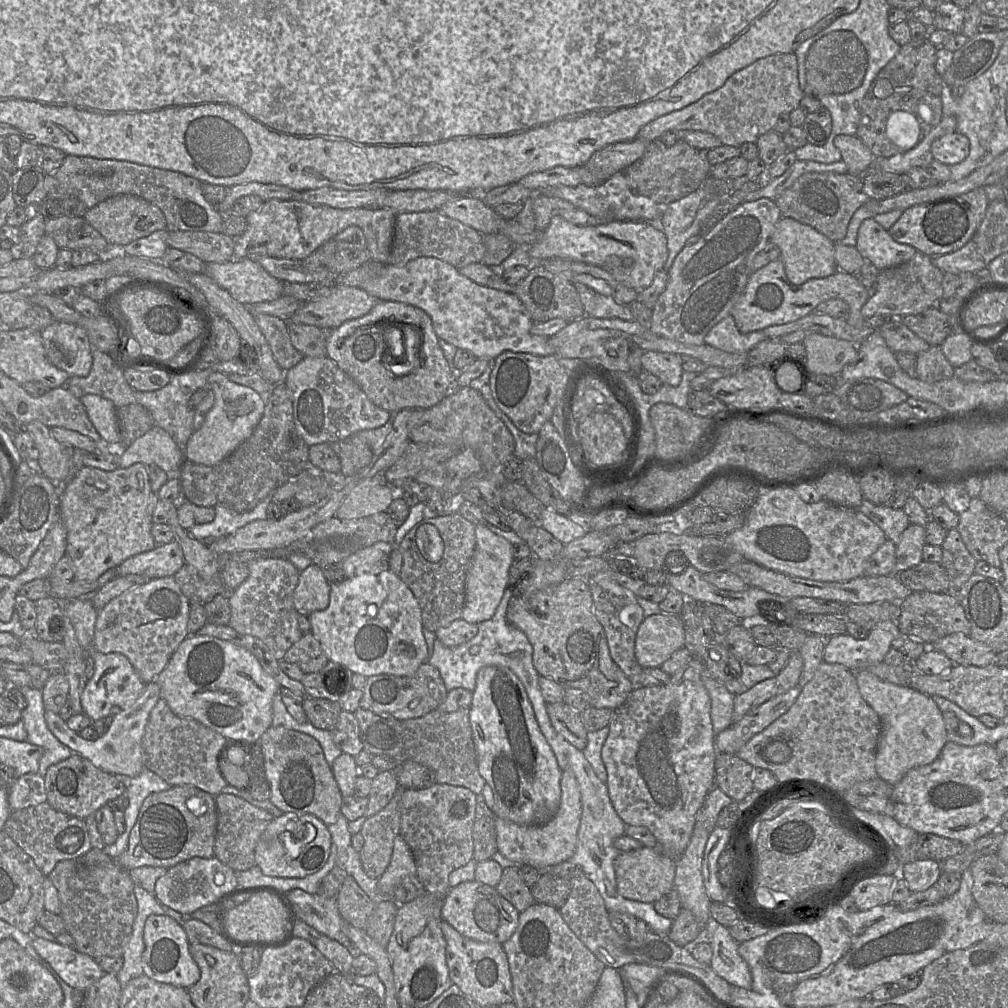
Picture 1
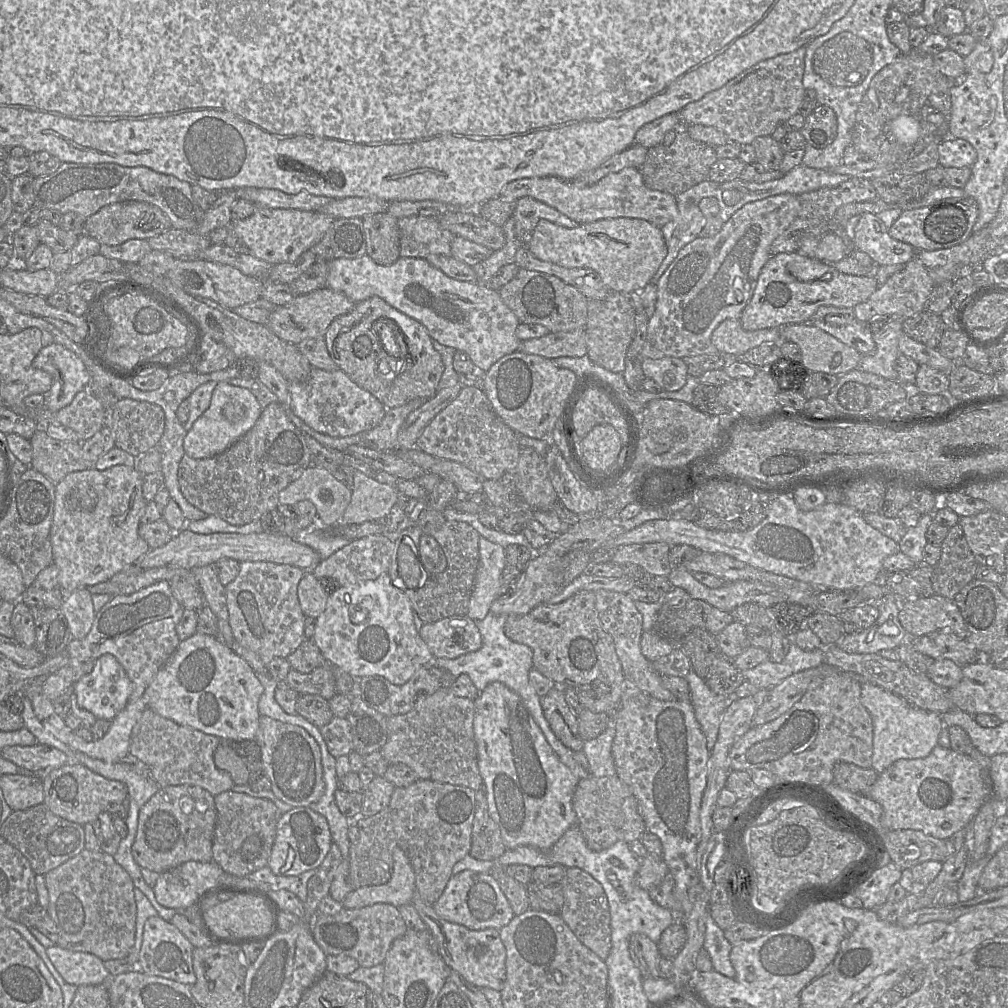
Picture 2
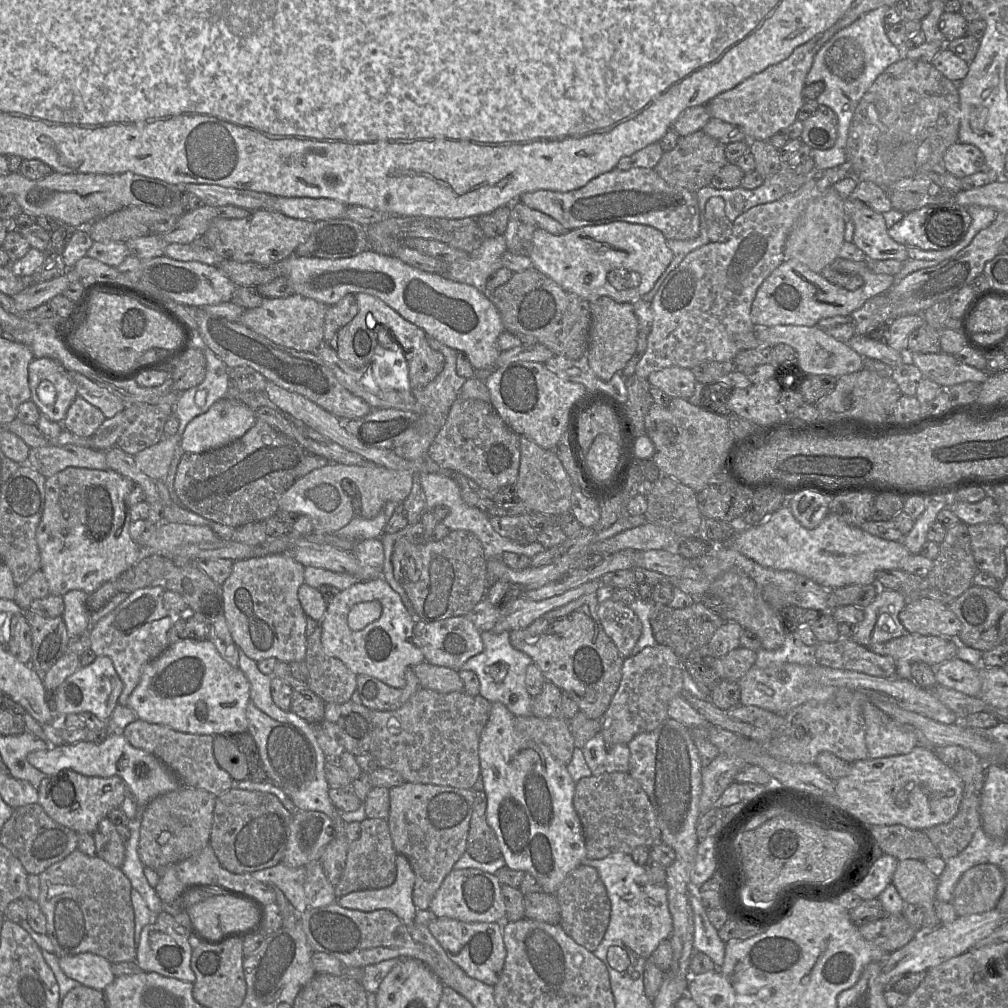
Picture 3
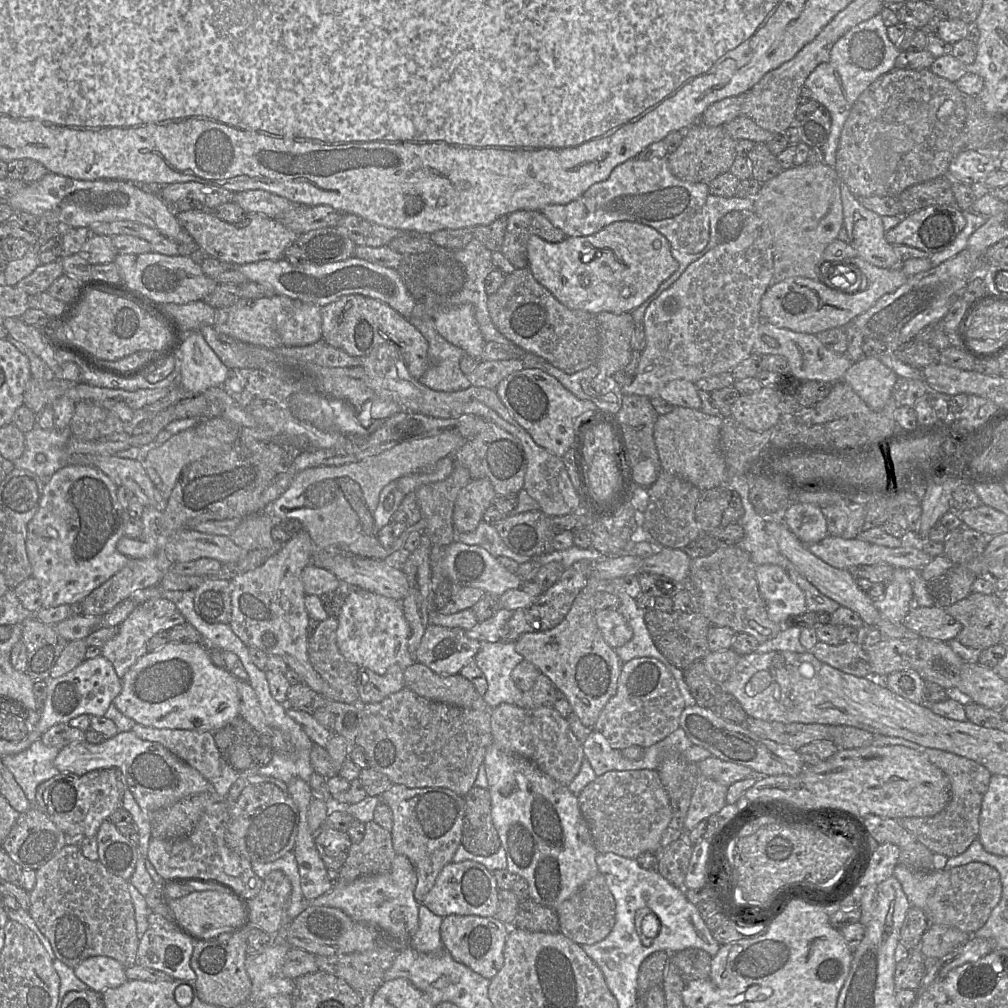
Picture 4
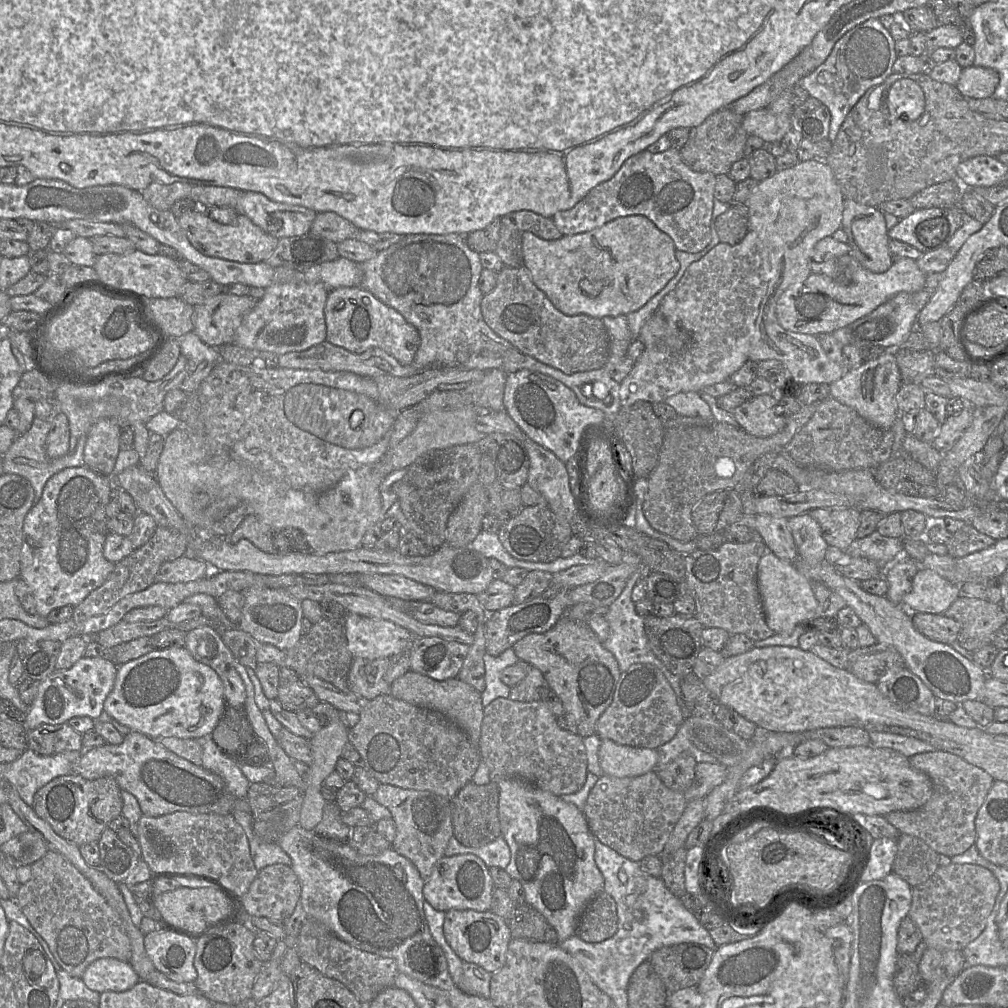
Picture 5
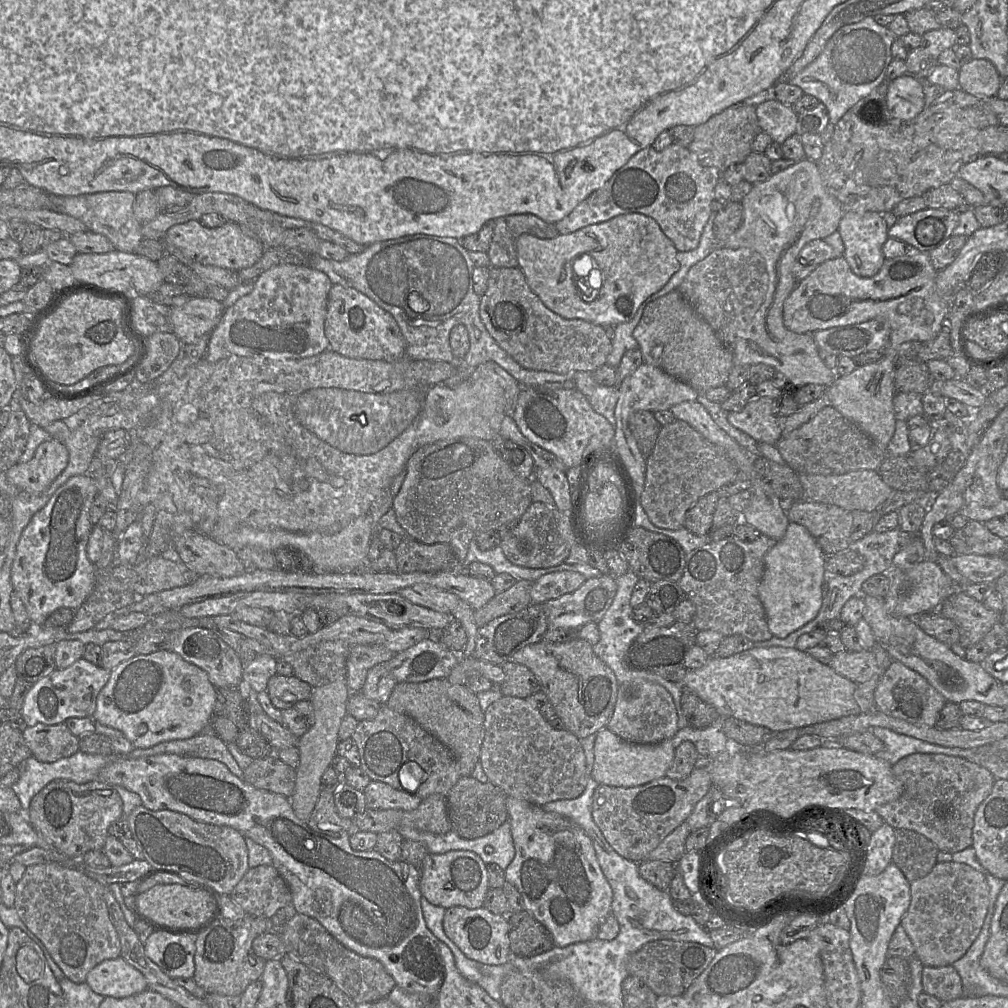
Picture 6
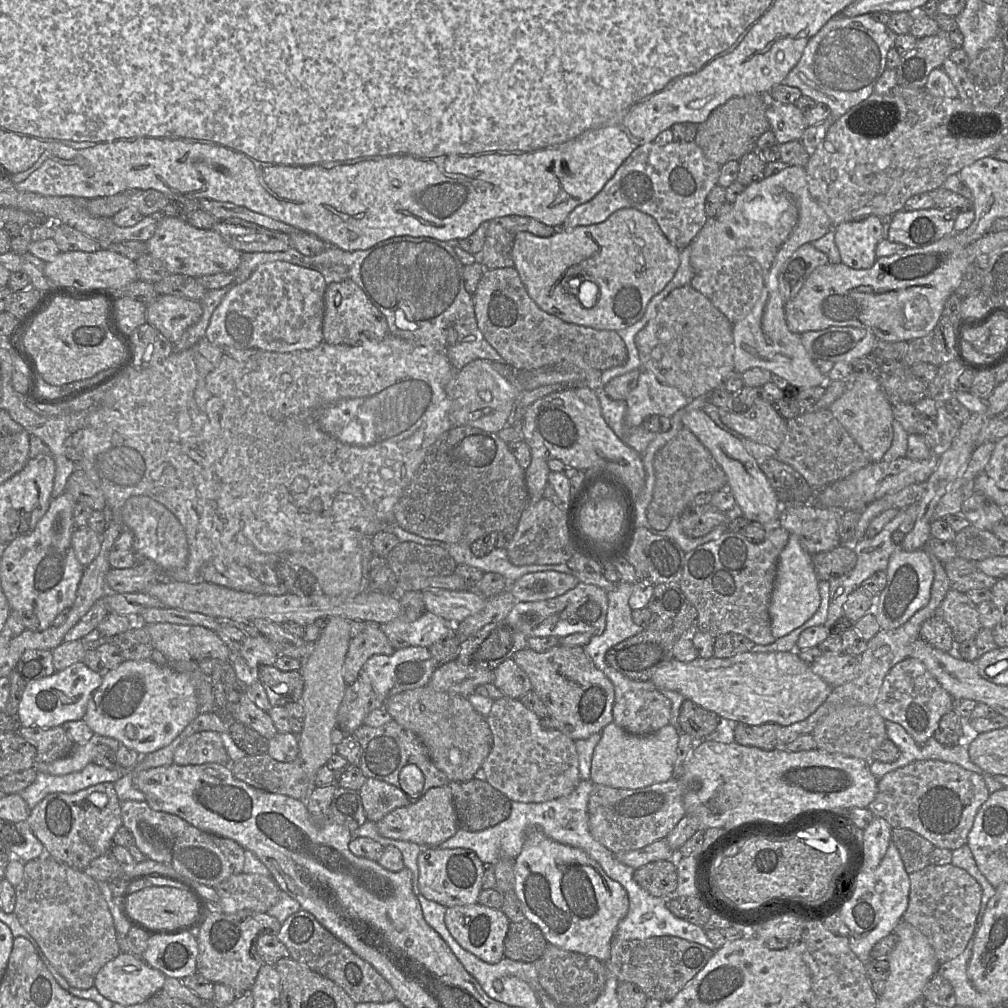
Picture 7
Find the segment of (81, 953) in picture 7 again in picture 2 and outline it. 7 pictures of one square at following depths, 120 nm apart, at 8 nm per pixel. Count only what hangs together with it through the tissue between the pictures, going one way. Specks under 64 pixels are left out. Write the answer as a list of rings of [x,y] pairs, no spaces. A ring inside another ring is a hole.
[[[84,849],[45,874],[45,881],[49,893],[47,913],[58,928],[57,946],[91,953],[103,962],[128,957],[136,935],[135,886],[113,856]]]

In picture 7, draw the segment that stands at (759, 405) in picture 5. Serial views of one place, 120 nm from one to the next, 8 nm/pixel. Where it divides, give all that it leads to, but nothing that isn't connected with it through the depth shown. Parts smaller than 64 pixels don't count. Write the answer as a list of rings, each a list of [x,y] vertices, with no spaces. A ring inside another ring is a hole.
[[[761,397],[743,413],[720,409],[721,421],[745,438],[777,450],[786,433],[786,419],[776,407]]]

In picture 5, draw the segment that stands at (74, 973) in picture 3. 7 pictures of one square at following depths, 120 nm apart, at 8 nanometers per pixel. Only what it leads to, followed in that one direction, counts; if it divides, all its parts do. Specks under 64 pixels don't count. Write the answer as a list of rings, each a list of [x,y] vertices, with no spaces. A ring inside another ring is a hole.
[[[109,957],[97,959],[89,964],[81,979],[90,990],[98,993],[123,992],[140,981],[129,962]]]

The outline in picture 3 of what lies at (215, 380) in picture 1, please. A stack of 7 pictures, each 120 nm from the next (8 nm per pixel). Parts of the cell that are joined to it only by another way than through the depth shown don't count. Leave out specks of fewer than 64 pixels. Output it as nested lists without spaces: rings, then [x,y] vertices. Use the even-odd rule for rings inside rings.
[[[230,398],[216,401],[207,412],[192,419],[186,426],[180,447],[185,453],[203,453],[223,447],[242,437],[257,421],[255,412]]]

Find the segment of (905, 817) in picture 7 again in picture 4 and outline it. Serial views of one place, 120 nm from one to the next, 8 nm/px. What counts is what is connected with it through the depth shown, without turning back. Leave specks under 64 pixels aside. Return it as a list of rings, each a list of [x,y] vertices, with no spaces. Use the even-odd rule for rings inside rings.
[[[927,748],[924,753],[928,760],[939,768],[948,778],[950,783],[950,800],[945,808],[934,816],[907,817],[895,820],[898,820],[902,827],[915,837],[917,842],[923,844],[932,853],[942,854],[948,858],[956,857],[964,853],[972,842],[978,838],[979,816],[981,812],[982,799],[988,789],[992,774],[983,765],[950,752]]]

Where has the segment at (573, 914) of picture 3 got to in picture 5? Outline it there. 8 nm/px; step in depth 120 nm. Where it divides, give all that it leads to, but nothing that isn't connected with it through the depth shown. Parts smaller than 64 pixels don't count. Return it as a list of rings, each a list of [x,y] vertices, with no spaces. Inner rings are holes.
[[[603,890],[582,912],[574,935],[588,943],[602,942],[616,933],[617,923],[616,903]]]

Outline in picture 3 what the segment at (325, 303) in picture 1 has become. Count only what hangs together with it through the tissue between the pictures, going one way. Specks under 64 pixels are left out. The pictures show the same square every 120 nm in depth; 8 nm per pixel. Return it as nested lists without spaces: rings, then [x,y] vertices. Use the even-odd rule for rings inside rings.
[[[293,294],[283,298],[264,298],[259,307],[246,309],[240,323],[273,341],[297,351],[316,351],[324,343],[327,305],[312,298]]]

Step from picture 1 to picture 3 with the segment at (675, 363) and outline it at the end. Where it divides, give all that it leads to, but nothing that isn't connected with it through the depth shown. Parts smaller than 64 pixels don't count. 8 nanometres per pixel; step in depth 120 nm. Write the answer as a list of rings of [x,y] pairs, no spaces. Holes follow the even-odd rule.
[[[670,366],[652,372],[647,380],[671,398],[688,400],[694,393],[696,379],[690,368]]]

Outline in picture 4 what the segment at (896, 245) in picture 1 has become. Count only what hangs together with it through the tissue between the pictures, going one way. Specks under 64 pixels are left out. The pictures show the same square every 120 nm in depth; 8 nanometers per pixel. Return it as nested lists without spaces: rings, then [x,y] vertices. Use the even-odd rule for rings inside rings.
[[[840,180],[844,227],[858,257],[879,268],[897,268],[899,256],[885,238],[882,218],[866,209]]]

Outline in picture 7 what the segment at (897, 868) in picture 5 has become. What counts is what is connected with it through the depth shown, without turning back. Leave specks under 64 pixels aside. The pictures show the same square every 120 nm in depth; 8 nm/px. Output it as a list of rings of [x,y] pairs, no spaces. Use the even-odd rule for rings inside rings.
[[[892,828],[891,841],[896,845],[907,874],[922,870],[930,864],[932,843],[909,829]]]

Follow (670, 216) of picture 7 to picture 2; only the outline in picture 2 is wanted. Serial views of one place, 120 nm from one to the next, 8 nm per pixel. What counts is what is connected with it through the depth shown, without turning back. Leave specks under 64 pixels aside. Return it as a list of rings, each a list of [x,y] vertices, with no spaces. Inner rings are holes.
[[[636,167],[610,173],[596,183],[586,186],[577,186],[571,181],[554,176],[520,178],[509,182],[499,197],[506,201],[517,201],[526,196],[554,207],[579,224],[627,217],[643,219],[661,228],[678,214],[676,196],[648,188],[640,170]]]

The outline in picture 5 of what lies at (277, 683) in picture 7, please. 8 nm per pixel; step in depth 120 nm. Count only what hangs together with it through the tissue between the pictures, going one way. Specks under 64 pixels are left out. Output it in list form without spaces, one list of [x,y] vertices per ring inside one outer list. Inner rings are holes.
[[[284,679],[279,681],[276,700],[284,710],[294,713],[311,709],[320,701],[314,691],[300,680],[287,681]]]

